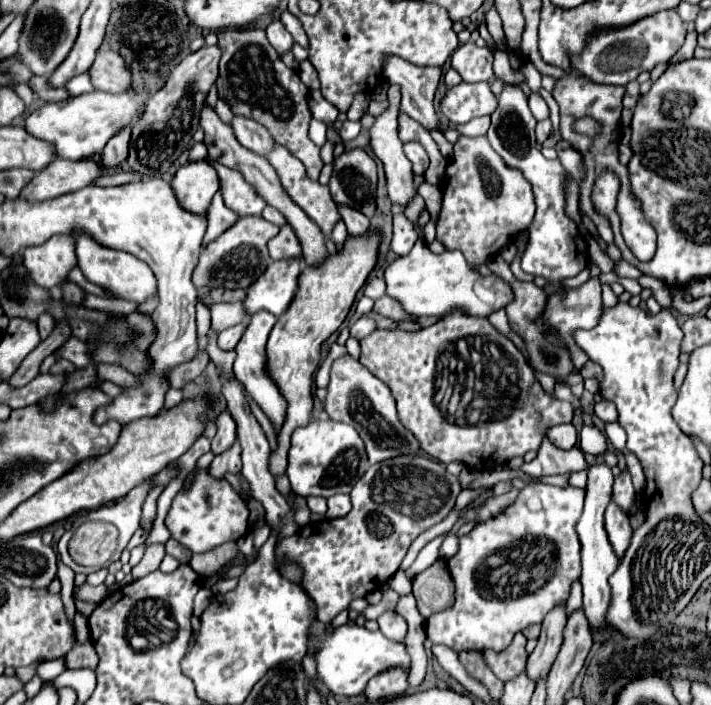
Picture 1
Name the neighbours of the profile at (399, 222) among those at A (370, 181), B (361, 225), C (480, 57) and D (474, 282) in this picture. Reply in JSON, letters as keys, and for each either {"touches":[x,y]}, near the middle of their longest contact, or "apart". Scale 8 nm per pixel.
{"A":"apart","B":"apart","C":"apart","D":{"touches":[410,250]}}

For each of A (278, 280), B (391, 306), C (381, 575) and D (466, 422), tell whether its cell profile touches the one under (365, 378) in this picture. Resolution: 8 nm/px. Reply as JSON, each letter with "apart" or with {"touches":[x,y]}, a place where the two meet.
{"A":"apart","B":"apart","C":{"touches":[395,457]},"D":{"touches":[395,403]}}

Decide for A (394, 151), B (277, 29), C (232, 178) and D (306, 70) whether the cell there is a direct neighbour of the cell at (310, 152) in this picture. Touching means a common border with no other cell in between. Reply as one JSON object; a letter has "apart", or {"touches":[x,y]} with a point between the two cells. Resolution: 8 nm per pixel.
{"A":"apart","B":{"touches":[271,43]},"C":"apart","D":{"touches":[303,82]}}

